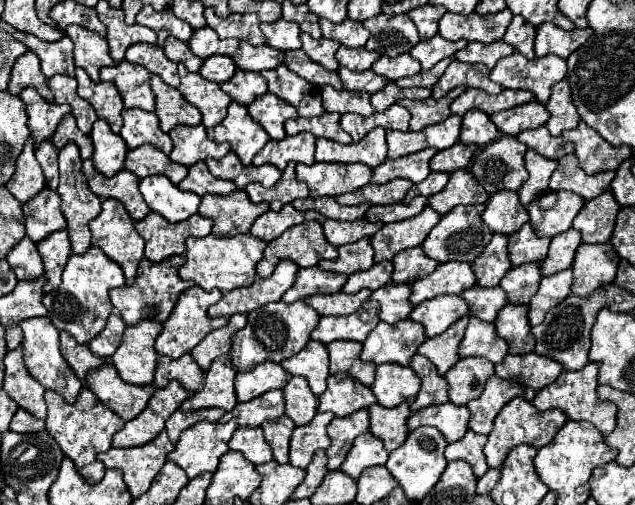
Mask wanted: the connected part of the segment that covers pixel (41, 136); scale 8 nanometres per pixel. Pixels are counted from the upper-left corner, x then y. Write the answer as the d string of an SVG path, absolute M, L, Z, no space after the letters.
M26 87L20 93L20 99L26 105L26 113L28 113L28 127L30 133L36 141L36 147L50 139L60 123L60 119L64 115L70 113L70 105L58 105L58 103L46 103L38 91L34 91L34 87Z

